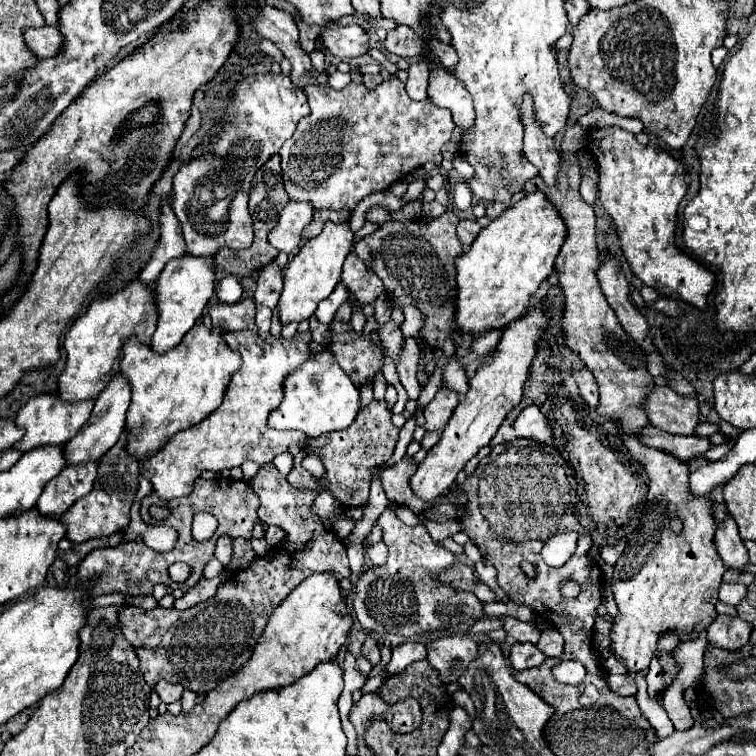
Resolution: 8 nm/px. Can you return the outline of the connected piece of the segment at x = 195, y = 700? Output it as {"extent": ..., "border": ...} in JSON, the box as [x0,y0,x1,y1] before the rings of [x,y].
{"extent":[180,691,202,713],"border":[[[184,691],[182,693],[182,699],[180,699],[180,703],[182,703],[182,711],[184,713],[188,713],[194,705],[198,705],[198,703],[202,703],[202,695],[196,695],[194,691]]]}

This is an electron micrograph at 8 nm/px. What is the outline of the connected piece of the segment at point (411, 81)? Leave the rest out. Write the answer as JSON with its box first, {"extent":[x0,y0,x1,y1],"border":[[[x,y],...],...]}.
{"extent":[406,61,430,101],"border":[[[416,61],[410,65],[408,69],[408,81],[406,81],[406,91],[410,95],[410,99],[414,101],[422,101],[426,99],[426,89],[428,89],[428,71],[430,71],[430,65],[422,63],[422,61]]]}

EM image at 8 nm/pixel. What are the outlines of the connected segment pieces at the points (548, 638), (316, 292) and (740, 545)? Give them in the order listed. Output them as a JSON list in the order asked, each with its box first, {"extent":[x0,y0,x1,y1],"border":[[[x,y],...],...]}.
[{"extent":[536,629,564,657],"border":[[[556,629],[544,631],[538,645],[536,645],[546,657],[560,657],[564,653],[564,639]]]},{"extent":[278,223,352,325],"border":[[[326,223],[322,233],[304,243],[304,247],[288,261],[284,271],[284,291],[282,301],[278,301],[278,317],[282,325],[292,321],[300,323],[314,315],[318,303],[326,299],[342,277],[342,263],[352,251],[352,231],[346,223]]]},{"extent":[714,513,748,571],"border":[[[730,513],[722,523],[718,523],[718,529],[714,535],[714,545],[726,567],[740,571],[748,563],[748,551],[738,533],[738,525]]]}]

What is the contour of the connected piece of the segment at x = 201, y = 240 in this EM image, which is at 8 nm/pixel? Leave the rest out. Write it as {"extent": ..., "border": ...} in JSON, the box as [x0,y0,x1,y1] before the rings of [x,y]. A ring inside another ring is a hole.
{"extent":[172,73,310,257],"border":[[[274,73],[252,75],[240,81],[232,89],[230,101],[226,105],[226,115],[222,117],[222,125],[218,127],[216,137],[212,135],[212,141],[202,141],[194,149],[192,159],[184,163],[174,177],[172,205],[174,205],[176,217],[182,223],[188,253],[206,257],[206,255],[216,255],[216,251],[222,247],[230,247],[234,251],[250,247],[252,237],[254,237],[252,219],[248,213],[248,193],[250,193],[252,177],[272,155],[280,151],[284,141],[288,141],[294,135],[296,123],[306,115],[310,115],[306,95],[292,85],[288,75],[282,75],[282,73],[280,75],[274,75]]]}

